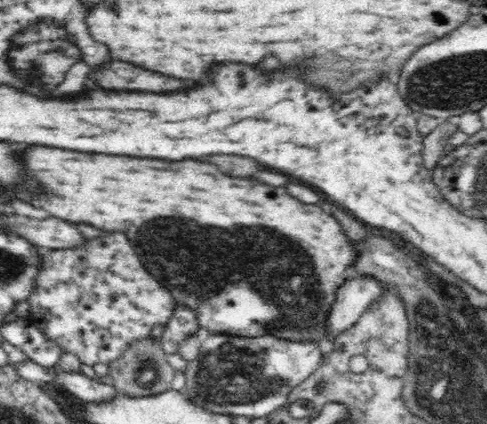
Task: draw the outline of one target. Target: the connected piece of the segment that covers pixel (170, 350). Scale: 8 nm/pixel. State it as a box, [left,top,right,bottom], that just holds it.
[159,306,199,355]

